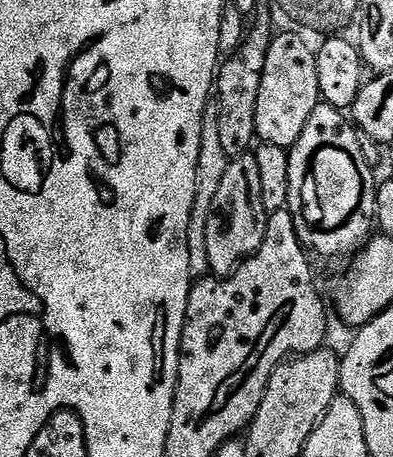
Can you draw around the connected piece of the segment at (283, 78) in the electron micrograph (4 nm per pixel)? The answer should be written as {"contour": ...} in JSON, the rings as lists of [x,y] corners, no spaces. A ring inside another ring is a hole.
{"contour":[[[277,32],[266,55],[262,87],[258,91],[257,138],[266,145],[291,149],[298,135],[302,135],[302,127],[306,127],[310,111],[314,111],[314,107],[319,104],[321,99],[316,55],[309,52],[299,32]]]}

